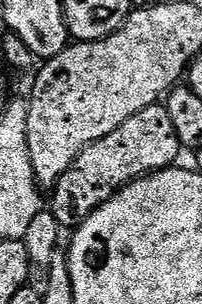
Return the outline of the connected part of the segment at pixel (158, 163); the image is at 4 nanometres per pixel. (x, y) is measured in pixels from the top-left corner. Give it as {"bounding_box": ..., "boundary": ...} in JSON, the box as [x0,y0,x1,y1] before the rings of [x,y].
{"bounding_box":[49,103,183,230],"boundary":[[[165,103],[148,106],[140,110],[140,114],[132,114],[124,126],[116,126],[112,134],[92,142],[79,154],[76,162],[72,162],[70,169],[53,185],[54,201],[51,204],[49,201],[49,211],[54,213],[56,222],[63,229],[73,230],[133,180],[177,165],[178,155],[183,155],[183,152],[180,138],[176,138],[176,126],[172,126]]]}

